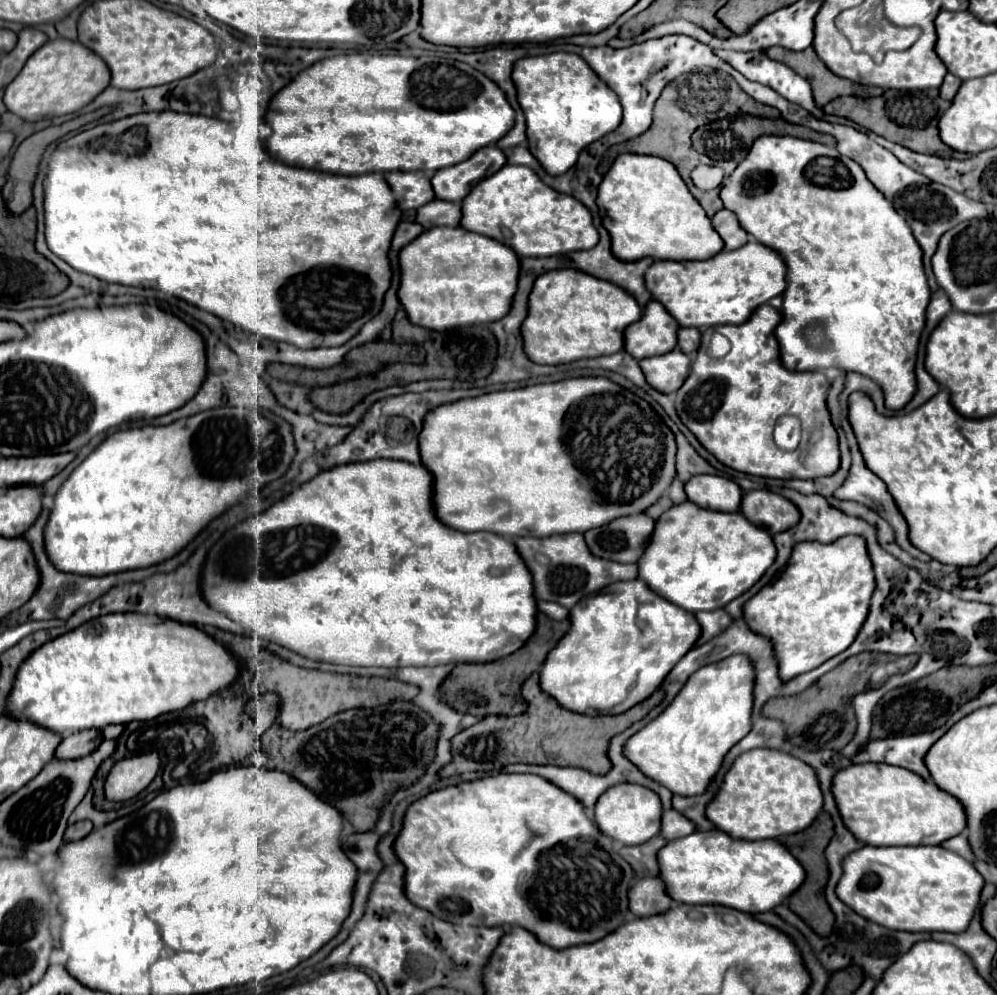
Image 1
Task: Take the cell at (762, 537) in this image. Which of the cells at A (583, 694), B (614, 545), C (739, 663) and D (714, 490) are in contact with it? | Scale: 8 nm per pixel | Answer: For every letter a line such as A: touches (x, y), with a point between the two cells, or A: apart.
A: touches (663, 597)
B: touches (647, 541)
C: apart
D: touches (710, 508)

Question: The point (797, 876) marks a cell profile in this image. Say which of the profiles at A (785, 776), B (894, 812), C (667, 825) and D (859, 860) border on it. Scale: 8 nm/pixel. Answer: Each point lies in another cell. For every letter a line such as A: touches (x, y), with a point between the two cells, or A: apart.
A: touches (741, 839)
B: apart
C: touches (681, 837)
D: apart

